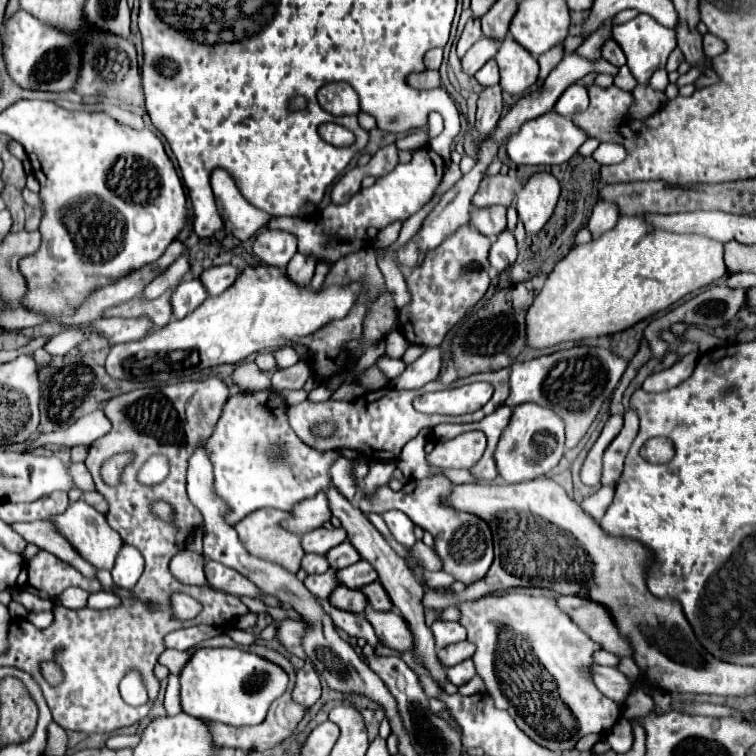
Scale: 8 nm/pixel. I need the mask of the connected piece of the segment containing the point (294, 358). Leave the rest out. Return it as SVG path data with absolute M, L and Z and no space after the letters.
M288 345L288 347L282 347L282 349L278 349L278 351L274 351L274 359L276 359L278 367L290 367L290 365L294 365L294 363L300 361L298 353L296 353L290 345Z

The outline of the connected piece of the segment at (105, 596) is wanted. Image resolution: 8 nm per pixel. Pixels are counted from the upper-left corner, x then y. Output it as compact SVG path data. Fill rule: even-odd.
M104 591L92 593L86 603L86 607L90 609L108 609L108 607L118 607L118 605L120 605L120 599L114 593L104 593Z

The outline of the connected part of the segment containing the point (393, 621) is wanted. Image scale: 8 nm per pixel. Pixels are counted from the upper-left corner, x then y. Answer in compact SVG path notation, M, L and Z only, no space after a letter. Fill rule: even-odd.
M366 609L364 617L368 619L368 623L372 623L382 645L396 651L414 651L412 633L396 609L390 609L390 611Z

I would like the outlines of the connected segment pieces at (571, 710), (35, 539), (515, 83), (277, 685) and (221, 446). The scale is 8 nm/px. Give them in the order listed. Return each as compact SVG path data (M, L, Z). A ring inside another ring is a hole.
M517 587L512 589L509 593L502 593L502 595L488 595L488 597L482 597L482 599L476 599L476 601L470 601L470 603L460 603L460 611L462 611L462 619L460 623L466 627L468 631L468 641L476 645L476 651L472 655L472 661L476 663L476 673L484 679L486 683L486 691L494 697L494 703L498 709L504 709L512 715L512 719L516 721L516 725L536 743L540 743L542 747L550 749L550 751L564 751L564 749L574 749L576 741L582 737L582 735L588 735L588 733L606 733L618 719L620 719L620 705L614 703L612 699L604 697L596 685L588 679L586 675L586 665L592 665L592 653L600 649L598 643L594 643L590 637L586 637L570 619L568 615L564 615L554 599L552 599L553 592L546 589L540 589L539 587Z
M34 521L34 523L12 523L10 525L18 535L22 535L22 539L26 543L34 543L40 549L56 555L58 559L70 563L72 567L76 567L84 577L88 579L96 579L96 569L84 561L80 555L76 555L76 551L68 545L68 541L54 529L54 525L50 521Z
M506 35L498 53L496 63L500 67L500 87L512 95L522 95L538 79L538 61L534 55L528 55L520 43Z
M200 649L180 673L182 711L232 727L262 723L270 703L286 691L288 675L274 663L242 649Z
M252 391L252 393L236 393L228 399L224 407L224 415L220 417L213 434L207 440L206 449L214 467L214 488L216 495L228 503L228 523L236 525L248 513L274 507L282 511L290 511L298 501L316 495L318 491L326 491L330 487L330 465L336 457L336 451L320 453L306 443L302 443L292 427L288 425L286 405L274 391Z

